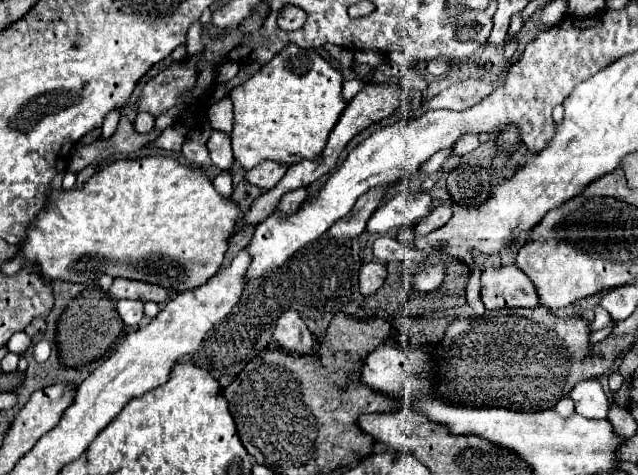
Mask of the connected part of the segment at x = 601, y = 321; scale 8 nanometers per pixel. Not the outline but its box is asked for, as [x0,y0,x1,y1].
[590,306,612,332]

